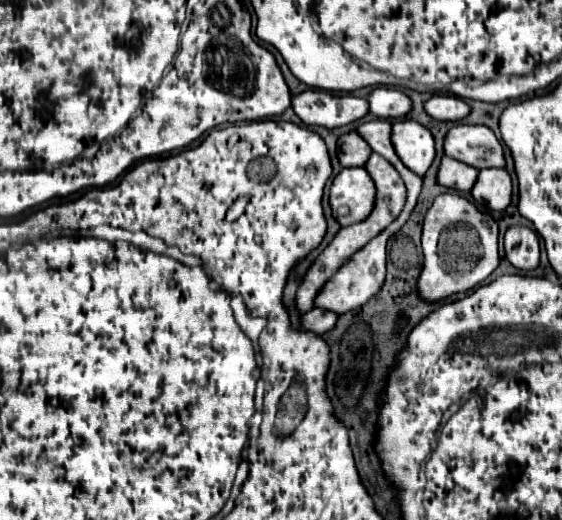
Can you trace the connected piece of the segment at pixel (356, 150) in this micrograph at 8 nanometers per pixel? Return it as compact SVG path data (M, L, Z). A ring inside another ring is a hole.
M356 131L342 135L338 147L340 147L338 159L342 167L364 167L366 159L370 159L372 155L372 149L368 147L368 143Z

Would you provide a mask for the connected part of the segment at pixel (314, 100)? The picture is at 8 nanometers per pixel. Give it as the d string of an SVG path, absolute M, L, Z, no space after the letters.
M312 89L296 95L292 107L306 125L322 125L328 129L360 121L370 113L366 99Z

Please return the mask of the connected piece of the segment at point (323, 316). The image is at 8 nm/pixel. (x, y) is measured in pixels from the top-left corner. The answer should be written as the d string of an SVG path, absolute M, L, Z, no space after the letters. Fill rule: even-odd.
M318 307L302 315L302 327L306 331L314 331L318 335L330 331L336 325L336 321L338 321L338 315L336 313L324 311L324 309L318 309Z

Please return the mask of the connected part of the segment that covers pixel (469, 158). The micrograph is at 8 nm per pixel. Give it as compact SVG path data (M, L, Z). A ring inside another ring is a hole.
M456 125L448 131L444 151L448 157L476 169L506 167L504 149L486 125Z

